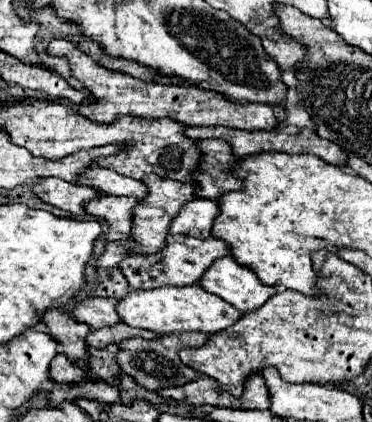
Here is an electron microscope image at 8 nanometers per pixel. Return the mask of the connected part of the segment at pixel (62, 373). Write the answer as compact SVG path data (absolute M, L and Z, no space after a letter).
M57 355L53 359L53 365L51 365L51 379L55 383L79 383L87 377L87 373L77 367L75 363L71 363L65 355Z

